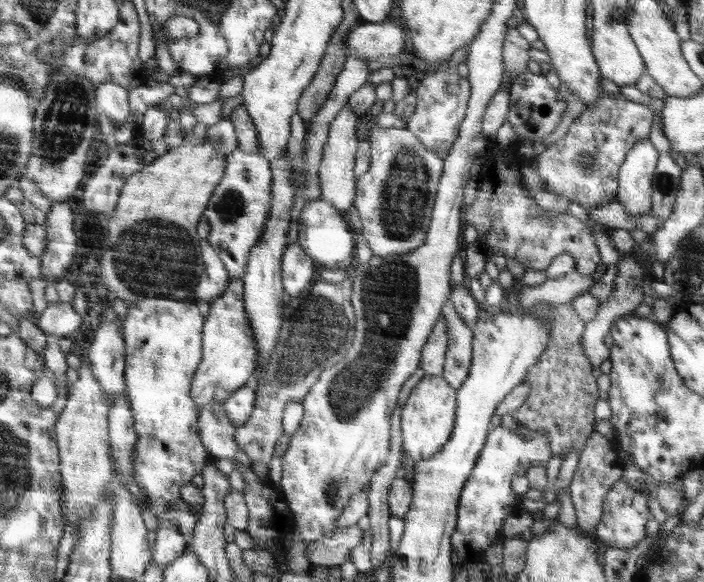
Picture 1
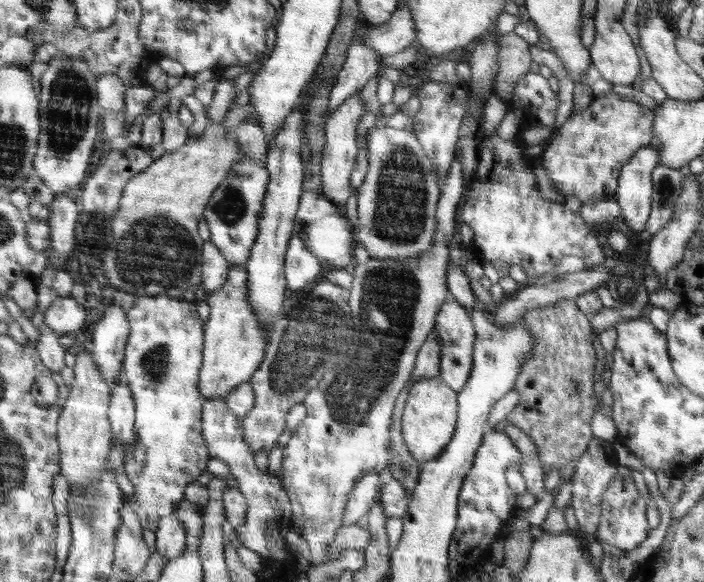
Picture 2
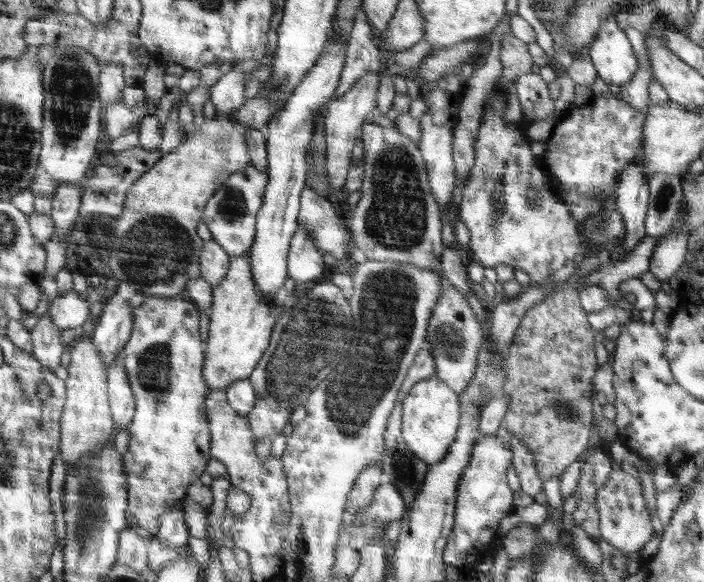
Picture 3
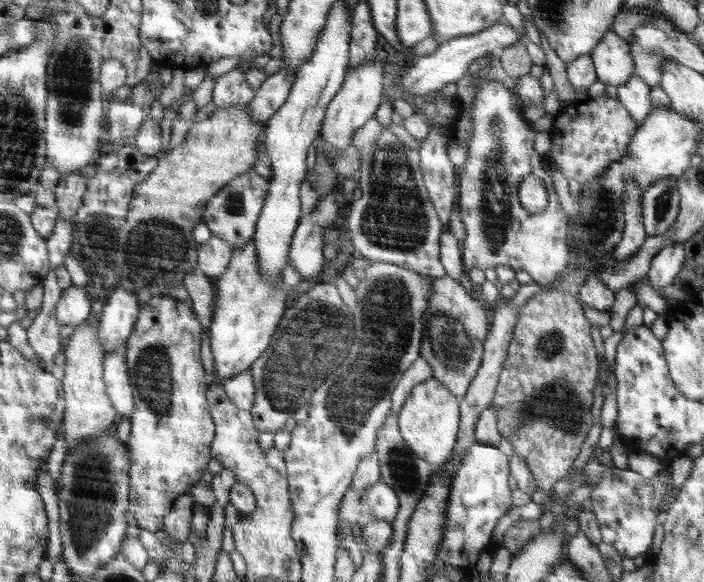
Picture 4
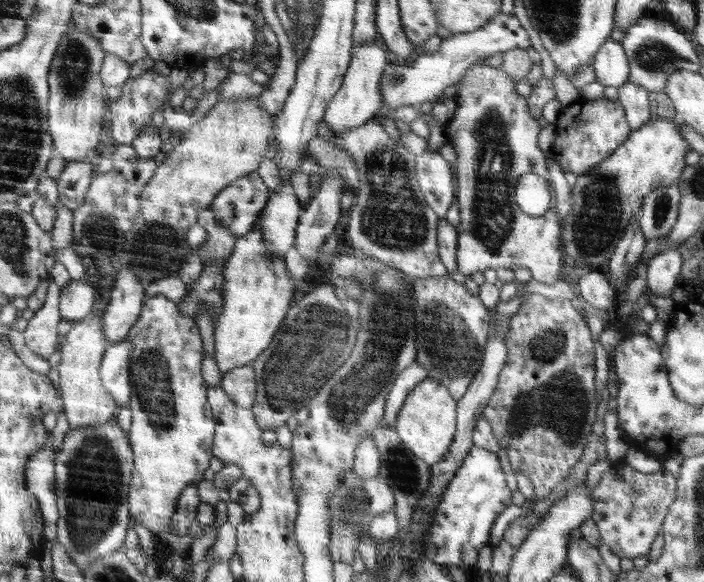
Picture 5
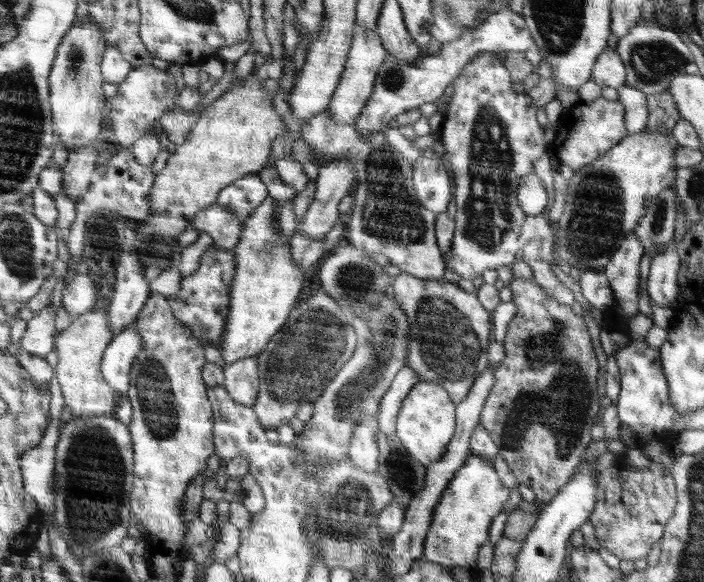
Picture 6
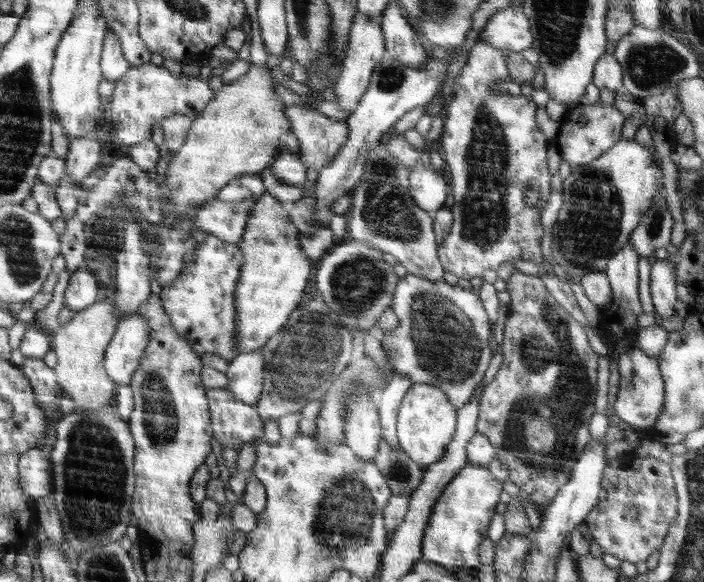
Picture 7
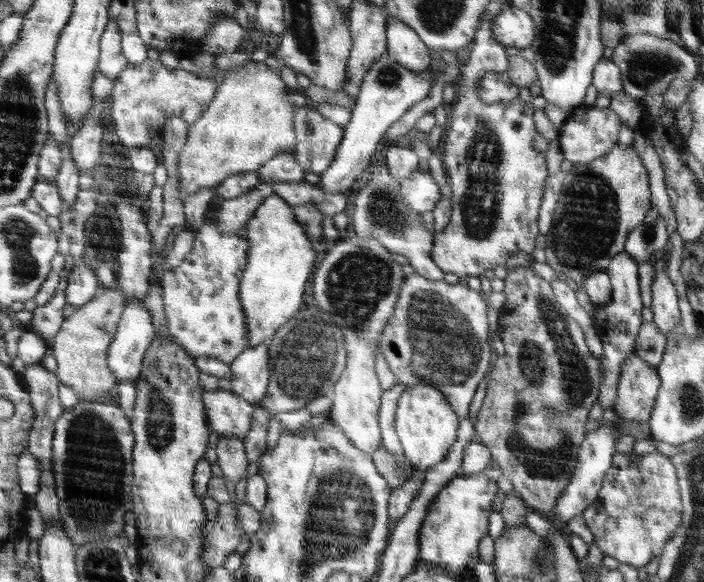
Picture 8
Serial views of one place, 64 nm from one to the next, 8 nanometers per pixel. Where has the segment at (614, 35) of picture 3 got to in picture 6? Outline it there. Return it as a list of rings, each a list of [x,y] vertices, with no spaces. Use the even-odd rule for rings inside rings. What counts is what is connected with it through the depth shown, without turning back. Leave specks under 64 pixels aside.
[[[608,47],[595,62],[595,71],[592,73],[592,81],[600,88],[610,87],[619,89],[627,81],[627,67],[620,58],[617,48]]]

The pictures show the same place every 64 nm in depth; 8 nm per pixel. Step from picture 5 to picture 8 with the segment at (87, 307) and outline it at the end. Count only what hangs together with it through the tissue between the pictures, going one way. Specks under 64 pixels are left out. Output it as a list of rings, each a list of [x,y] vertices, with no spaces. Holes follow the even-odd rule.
[[[81,264],[72,272],[68,288],[68,302],[76,308],[92,301],[101,291],[99,279],[92,267]]]

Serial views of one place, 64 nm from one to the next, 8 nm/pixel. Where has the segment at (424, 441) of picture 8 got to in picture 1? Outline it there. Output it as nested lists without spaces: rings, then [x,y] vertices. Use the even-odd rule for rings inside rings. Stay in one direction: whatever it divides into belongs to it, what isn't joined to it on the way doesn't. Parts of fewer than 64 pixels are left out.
[[[442,375],[424,376],[411,390],[402,410],[403,450],[414,462],[434,457],[451,438],[458,413],[458,391]]]

